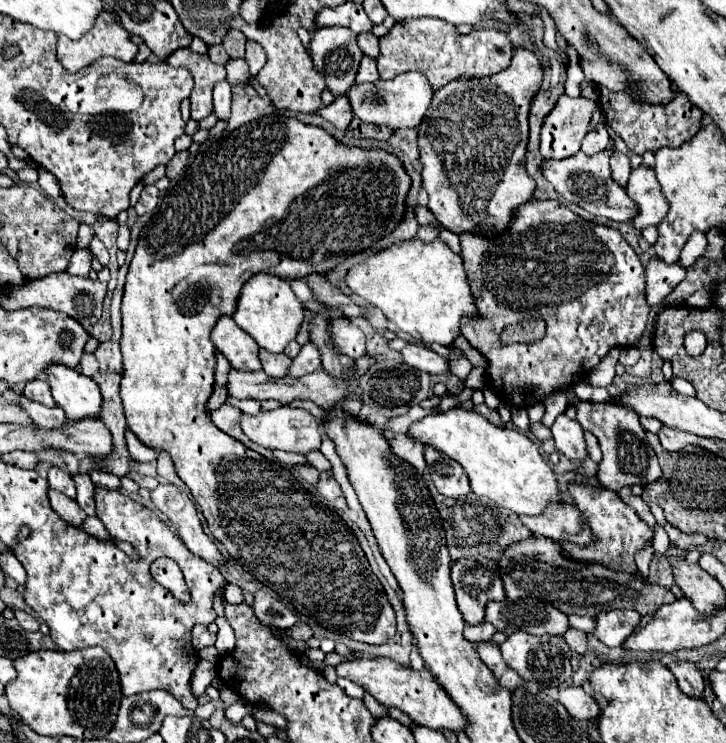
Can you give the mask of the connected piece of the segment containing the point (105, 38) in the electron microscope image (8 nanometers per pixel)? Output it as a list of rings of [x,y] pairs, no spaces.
[[[110,12],[96,18],[94,28],[78,42],[58,36],[58,60],[68,72],[78,72],[102,56],[112,56],[122,62],[132,62],[138,48],[130,42],[128,32],[116,24]]]

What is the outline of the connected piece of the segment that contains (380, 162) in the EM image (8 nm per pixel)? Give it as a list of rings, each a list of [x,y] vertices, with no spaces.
[[[280,114],[262,116],[256,122],[244,124],[244,126],[240,126],[240,128],[236,128],[236,130],[232,130],[232,132],[220,136],[220,138],[214,138],[214,140],[202,144],[200,152],[196,154],[192,164],[166,190],[166,194],[164,194],[160,206],[156,208],[154,216],[140,230],[140,240],[138,240],[132,264],[128,268],[126,286],[124,286],[124,298],[122,298],[122,340],[120,340],[120,348],[122,348],[122,356],[124,356],[124,374],[122,374],[122,384],[120,384],[120,398],[122,398],[122,404],[124,404],[124,414],[126,414],[126,420],[128,420],[128,428],[148,448],[152,448],[156,452],[168,452],[170,454],[170,458],[172,458],[172,462],[176,466],[176,474],[190,488],[192,496],[200,504],[202,514],[206,518],[206,524],[208,524],[212,536],[224,544],[228,554],[244,568],[244,572],[250,576],[250,580],[260,590],[266,590],[266,592],[270,592],[270,596],[276,596],[278,600],[282,600],[282,604],[286,604],[288,608],[292,608],[292,612],[296,612],[300,622],[308,624],[314,630],[318,630],[318,626],[320,626],[320,628],[324,628],[328,632],[342,634],[342,636],[348,636],[352,640],[374,644],[374,646],[384,644],[384,640],[390,640],[396,634],[396,614],[394,614],[394,610],[392,610],[392,606],[390,606],[390,602],[386,598],[386,592],[384,592],[380,580],[370,570],[370,564],[366,560],[364,550],[360,548],[354,534],[348,530],[346,522],[332,508],[320,504],[318,498],[310,490],[306,490],[292,476],[290,470],[286,470],[280,464],[264,458],[262,454],[246,448],[238,440],[232,440],[232,436],[228,436],[226,432],[216,428],[216,424],[212,424],[210,412],[208,412],[208,406],[206,406],[208,396],[212,394],[214,366],[216,366],[214,344],[210,340],[210,332],[212,332],[212,328],[214,328],[214,324],[218,322],[220,316],[232,316],[242,286],[254,274],[266,272],[266,274],[272,274],[272,276],[278,276],[278,278],[284,278],[284,280],[306,278],[306,276],[310,276],[314,272],[326,274],[336,264],[346,260],[348,256],[372,248],[380,238],[388,236],[390,228],[394,232],[396,224],[400,224],[400,220],[404,218],[406,196],[410,192],[410,184],[412,184],[412,178],[408,176],[402,158],[396,156],[396,154],[390,154],[390,152],[384,152],[384,150],[350,148],[350,146],[338,142],[326,130],[322,130],[318,126],[304,124],[304,122],[300,122],[300,120],[292,118],[292,116],[280,116]]]

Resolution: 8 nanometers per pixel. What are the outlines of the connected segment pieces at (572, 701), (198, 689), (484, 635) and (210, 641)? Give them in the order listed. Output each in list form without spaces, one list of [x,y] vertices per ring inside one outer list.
[[[580,686],[562,688],[560,690],[560,702],[568,708],[568,712],[576,720],[582,720],[582,722],[598,718],[598,714],[600,714],[598,702],[592,696],[588,696]]]
[[[200,659],[191,680],[191,690],[198,699],[217,676],[216,665]]]
[[[480,622],[480,624],[476,624],[476,626],[466,626],[464,628],[464,636],[470,640],[470,642],[474,642],[474,644],[482,644],[482,642],[488,642],[492,636],[494,636],[494,632],[496,632],[496,628],[492,628],[492,624],[488,624],[488,622]]]
[[[198,624],[192,629],[192,647],[196,653],[200,652],[200,649],[213,646],[216,640],[216,635],[209,632],[207,626]]]

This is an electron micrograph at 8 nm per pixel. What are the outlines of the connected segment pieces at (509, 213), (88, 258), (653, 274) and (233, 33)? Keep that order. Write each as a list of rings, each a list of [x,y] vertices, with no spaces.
[[[516,48],[512,64],[506,70],[486,78],[452,80],[436,90],[432,106],[418,128],[418,146],[424,164],[422,182],[428,192],[428,208],[446,230],[454,234],[472,232],[484,238],[498,236],[512,222],[516,208],[532,198],[536,182],[526,172],[528,108],[532,96],[540,90],[542,76],[544,68],[540,58],[528,48]]]
[[[78,248],[72,258],[70,258],[70,266],[68,266],[68,274],[74,274],[74,276],[88,276],[90,272],[90,264],[92,264],[92,250],[90,248]]]
[[[652,256],[646,266],[646,302],[650,306],[660,304],[682,280],[686,278],[686,268],[676,264],[664,264],[664,260],[658,260],[658,256]]]
[[[230,30],[222,42],[222,46],[226,48],[230,58],[244,58],[244,44],[246,44],[246,38],[238,30]]]

